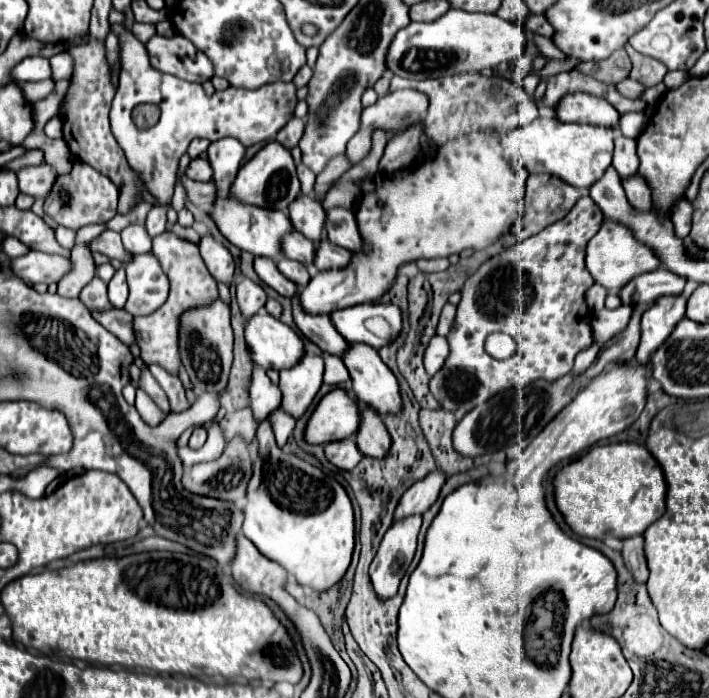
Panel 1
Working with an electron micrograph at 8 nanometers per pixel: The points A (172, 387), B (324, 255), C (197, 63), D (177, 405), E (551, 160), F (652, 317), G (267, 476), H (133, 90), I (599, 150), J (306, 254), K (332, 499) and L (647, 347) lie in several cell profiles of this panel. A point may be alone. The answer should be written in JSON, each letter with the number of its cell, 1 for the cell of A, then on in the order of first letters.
{"A":1,"B":2,"C":3,"D":1,"E":4,"F":5,"G":6,"H":7,"I":4,"J":8,"K":6,"L":5}

